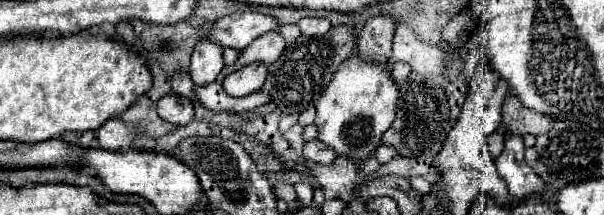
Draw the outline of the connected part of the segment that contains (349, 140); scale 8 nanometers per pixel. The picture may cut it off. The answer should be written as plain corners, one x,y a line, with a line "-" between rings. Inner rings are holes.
350,56
332,76
324,94
316,104
318,140
332,146
340,156
350,160
366,160
382,142
382,134
396,116
398,84
394,82
386,62
368,62
362,56

